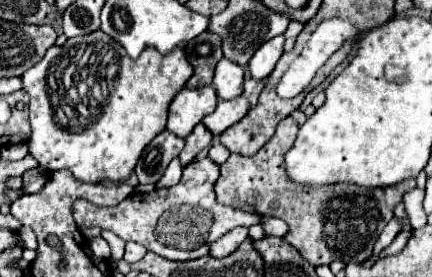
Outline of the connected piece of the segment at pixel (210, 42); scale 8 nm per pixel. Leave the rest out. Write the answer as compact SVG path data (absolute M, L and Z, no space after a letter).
M208 31L200 33L192 43L184 47L188 61L194 67L194 75L188 79L186 87L196 89L212 83L214 67L222 59L222 47L220 47L220 37L212 35Z

